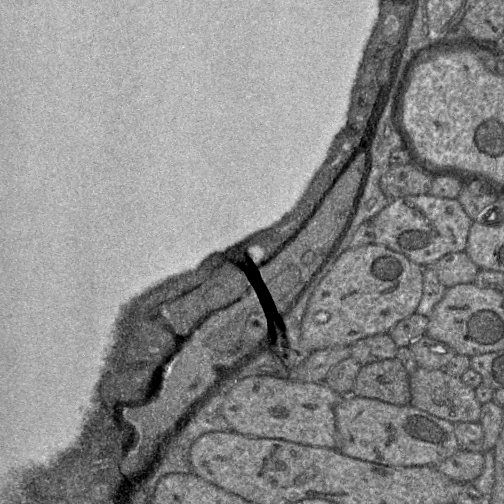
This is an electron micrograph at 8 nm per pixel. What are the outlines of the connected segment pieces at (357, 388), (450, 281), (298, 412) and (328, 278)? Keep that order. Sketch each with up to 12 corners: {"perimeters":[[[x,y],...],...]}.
{"perimeters":[[[396,357],[362,365],[351,394],[398,406],[411,400]],[[465,251],[433,267],[446,288],[474,283],[480,270]],[[251,376],[228,391],[233,431],[338,450],[340,395]],[[350,247],[308,301],[310,351],[388,333],[414,314],[422,266]]]}

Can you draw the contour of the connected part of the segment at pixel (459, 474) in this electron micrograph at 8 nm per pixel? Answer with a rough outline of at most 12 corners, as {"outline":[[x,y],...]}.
{"outline":[[459,449],[435,467],[456,482],[473,482],[484,454]]}

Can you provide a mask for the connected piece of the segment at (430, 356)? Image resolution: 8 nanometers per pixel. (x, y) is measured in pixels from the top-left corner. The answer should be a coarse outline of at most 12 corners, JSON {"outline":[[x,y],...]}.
{"outline":[[424,334],[409,348],[419,367],[444,369],[456,355]]}

